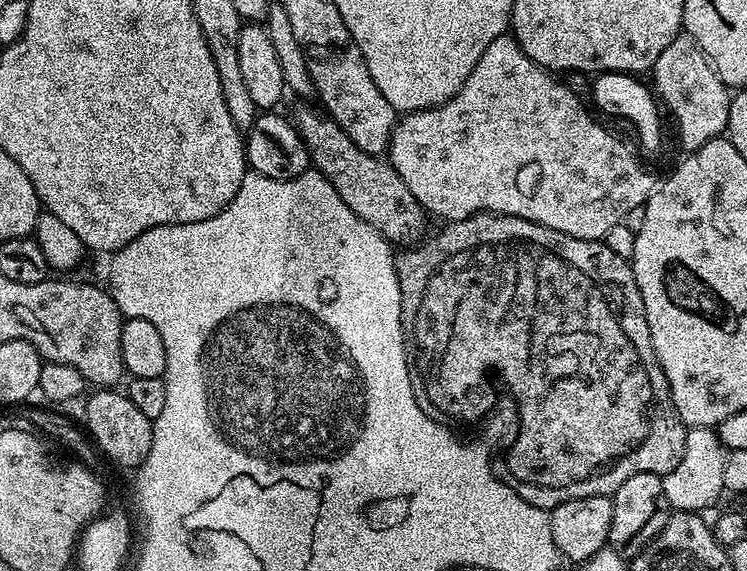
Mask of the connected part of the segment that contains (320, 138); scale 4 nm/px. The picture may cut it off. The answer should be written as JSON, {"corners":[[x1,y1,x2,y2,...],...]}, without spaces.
{"corners":[[300,102,290,112,291,122,304,140,311,167,322,173,330,186,338,190,338,198,342,198,362,222,374,226,385,240,396,246,415,245,425,235,424,227,429,217,418,198,410,194,410,186,402,182,398,170,394,170,387,159,371,156,366,150,354,146,347,134,319,107,316,108,311,108,308,102]]}

